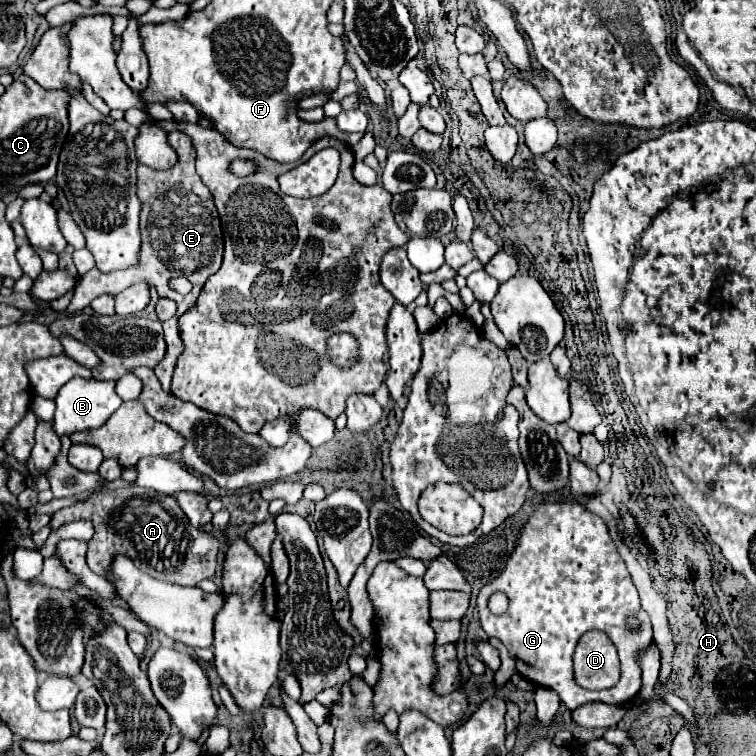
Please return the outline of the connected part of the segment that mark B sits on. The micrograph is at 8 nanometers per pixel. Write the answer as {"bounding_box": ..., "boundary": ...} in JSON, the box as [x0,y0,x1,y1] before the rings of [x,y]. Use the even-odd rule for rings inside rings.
{"bounding_box":[54,376,122,436],"boundary":[[[74,376],[72,380],[68,380],[58,390],[54,400],[56,402],[56,416],[54,416],[56,434],[70,436],[70,432],[100,428],[100,424],[104,424],[104,420],[108,420],[108,416],[122,406],[122,398],[116,394],[114,386],[116,386],[114,380],[96,380],[96,378],[80,378],[80,376]]]}

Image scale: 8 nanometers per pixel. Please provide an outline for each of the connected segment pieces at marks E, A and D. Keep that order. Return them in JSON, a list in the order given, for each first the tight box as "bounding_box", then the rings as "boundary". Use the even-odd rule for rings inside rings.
[{"bounding_box":[66,132,222,392],"boundary":[[[170,132],[168,144],[176,150],[178,162],[168,170],[154,170],[146,166],[138,166],[138,196],[142,200],[142,214],[140,214],[140,230],[142,230],[142,250],[140,250],[140,264],[132,266],[128,270],[116,270],[110,274],[100,272],[98,268],[90,270],[82,276],[80,284],[74,290],[74,296],[70,304],[66,306],[66,314],[78,314],[82,312],[94,298],[102,294],[116,296],[128,286],[146,280],[150,286],[156,286],[156,292],[162,298],[170,298],[176,302],[176,316],[164,322],[164,340],[166,340],[166,356],[160,360],[160,364],[154,368],[162,388],[170,392],[170,380],[172,380],[172,368],[176,362],[176,356],[180,354],[180,330],[178,330],[178,316],[182,316],[188,306],[196,302],[196,296],[200,294],[204,282],[208,276],[212,276],[220,264],[222,264],[222,226],[218,212],[212,202],[212,194],[198,176],[194,168],[194,152],[192,144],[188,142],[188,136],[182,132]],[[184,276],[192,282],[192,292],[188,296],[180,296],[174,290],[168,288],[170,278]]]},{"bounding_box":[50,488,218,586],"boundary":[[[122,488],[122,490],[104,490],[96,492],[86,504],[74,504],[72,508],[62,508],[54,514],[50,526],[56,530],[60,524],[72,520],[92,520],[94,536],[88,542],[88,566],[104,578],[104,568],[116,552],[136,560],[136,566],[148,576],[164,582],[176,582],[180,586],[196,586],[200,580],[214,576],[216,556],[218,556],[218,538],[204,530],[198,530],[190,524],[186,514],[176,506],[174,496],[154,492],[150,488]]]},{"bounding_box":[574,630,620,690],"boundary":[[[598,630],[580,636],[574,650],[574,680],[582,688],[602,690],[620,678],[620,662],[614,644]]]}]

